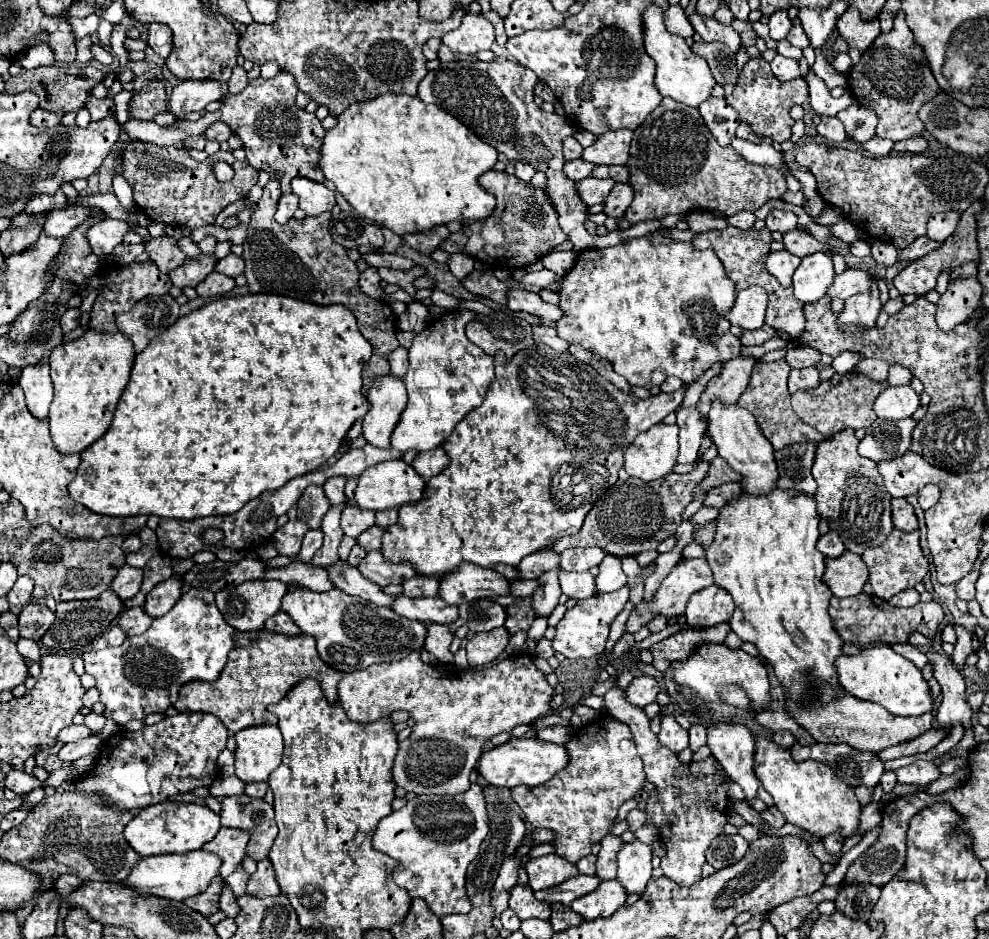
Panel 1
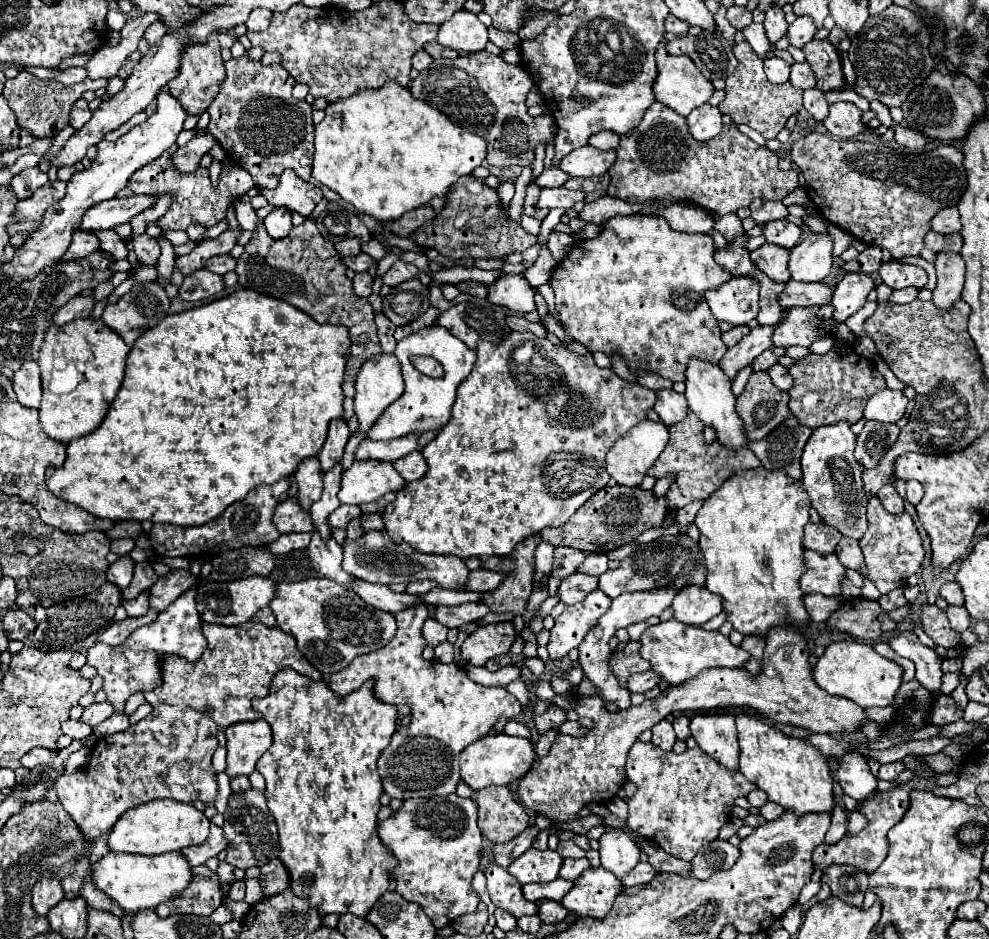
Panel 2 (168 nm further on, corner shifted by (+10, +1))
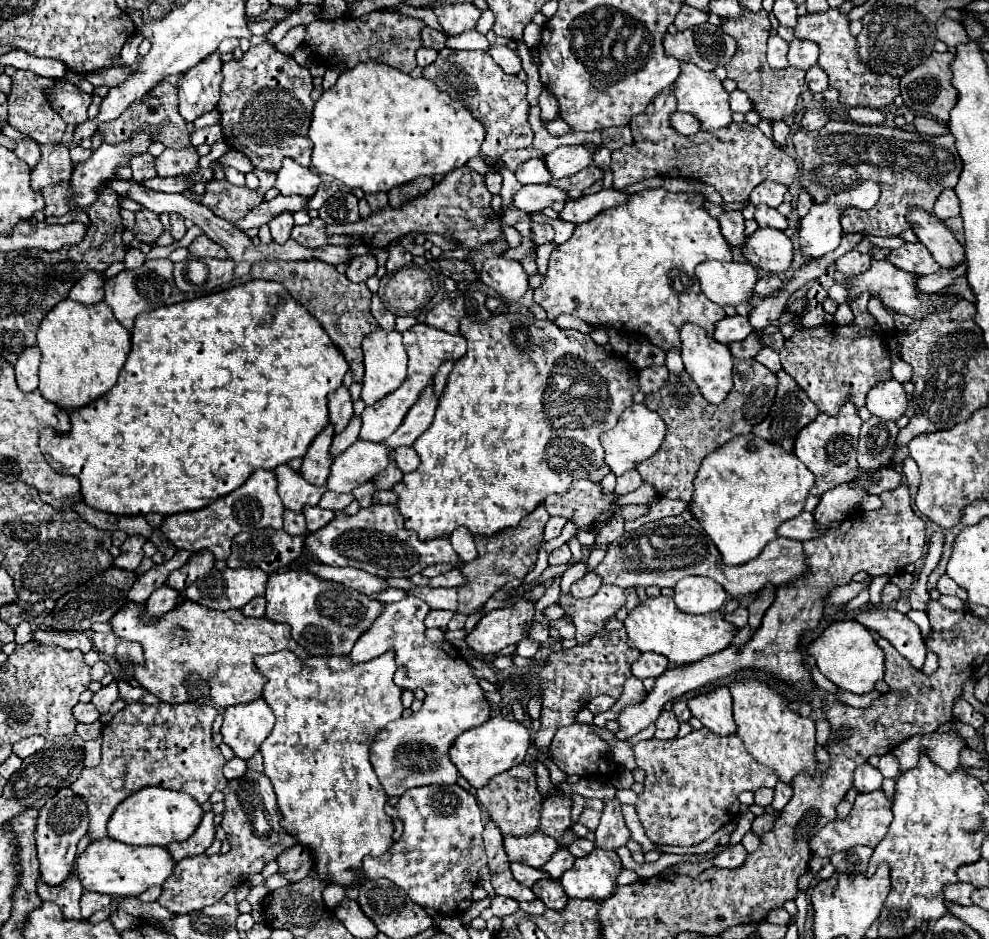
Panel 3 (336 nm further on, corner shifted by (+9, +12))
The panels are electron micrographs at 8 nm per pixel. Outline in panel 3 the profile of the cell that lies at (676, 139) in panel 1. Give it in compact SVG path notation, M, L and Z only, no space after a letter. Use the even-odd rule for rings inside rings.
M673 85L665 87L643 113L631 119L629 127L633 133L633 143L623 145L613 151L611 169L613 169L613 187L623 189L631 183L667 175L667 177L685 177L699 179L713 185L725 203L741 203L749 199L749 193L763 181L777 181L791 185L797 175L797 161L787 155L775 141L765 137L757 125L749 123L731 123L725 129L707 133L699 131L695 135L679 135L671 129L669 119L675 113L675 95Z

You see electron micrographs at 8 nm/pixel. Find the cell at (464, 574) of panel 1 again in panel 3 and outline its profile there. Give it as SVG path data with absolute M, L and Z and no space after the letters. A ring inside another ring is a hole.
M371 505L367 509L359 509L355 515L347 515L345 511L335 513L335 519L327 523L327 527L321 527L319 531L307 535L305 539L307 549L325 565L333 567L355 567L363 569L371 575L377 577L413 577L415 573L421 573L427 565L435 563L459 563L457 553L453 551L449 537L439 537L439 539L429 539L429 541L419 541L417 535L409 529L403 527L403 515L399 515L399 509L395 505Z

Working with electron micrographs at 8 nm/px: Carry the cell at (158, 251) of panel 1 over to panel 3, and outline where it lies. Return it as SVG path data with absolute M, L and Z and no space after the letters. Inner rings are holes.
M139 209L135 213L135 227L133 227L135 239L143 241L143 243L155 243L155 239L163 233L163 225L159 221L159 215L147 211L147 209Z

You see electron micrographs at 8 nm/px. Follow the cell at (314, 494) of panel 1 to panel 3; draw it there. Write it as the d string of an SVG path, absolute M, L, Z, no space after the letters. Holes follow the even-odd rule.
M329 423L311 443L307 455L303 457L303 467L301 467L301 475L305 481L309 481L313 485L325 485L331 463L333 463L333 457L329 455L333 435L335 435L335 431L333 431L333 425Z

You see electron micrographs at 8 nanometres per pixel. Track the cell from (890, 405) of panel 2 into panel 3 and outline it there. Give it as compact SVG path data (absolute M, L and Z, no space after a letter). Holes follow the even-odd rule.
M889 379L869 391L865 407L879 419L897 421L907 411L907 393L897 379Z

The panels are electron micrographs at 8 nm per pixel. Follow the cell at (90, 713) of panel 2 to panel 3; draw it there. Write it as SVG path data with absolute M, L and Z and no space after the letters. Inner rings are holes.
M117 681L109 683L107 687L101 687L95 695L93 695L93 705L97 707L99 713L107 713L109 707L113 705L113 701L119 697L119 689L117 689Z

